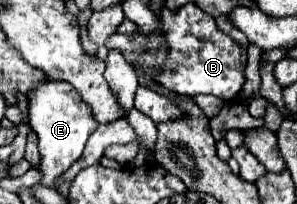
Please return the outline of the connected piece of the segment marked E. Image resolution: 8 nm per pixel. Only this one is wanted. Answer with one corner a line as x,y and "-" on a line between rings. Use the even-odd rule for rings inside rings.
46,80
36,90
32,90
32,94
28,94
28,102
30,102
28,108
30,126
40,140
40,158
42,158
38,166
38,172
42,174
40,184
52,188
56,180
82,156
86,140
96,130
98,122
92,118
88,104
76,94
76,90
68,82

